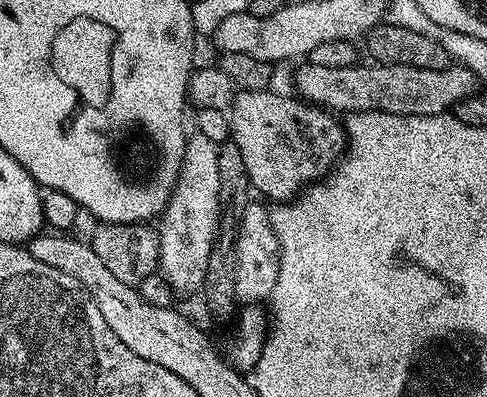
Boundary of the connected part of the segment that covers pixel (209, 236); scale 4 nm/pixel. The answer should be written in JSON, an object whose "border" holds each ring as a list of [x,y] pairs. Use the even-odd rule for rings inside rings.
{"border":[[[188,135],[179,176],[157,224],[158,271],[169,282],[172,293],[178,295],[179,292],[183,296],[191,296],[194,292],[196,295],[205,282],[205,266],[209,266],[209,254],[215,245],[215,233],[219,230],[218,153],[217,145],[209,142],[209,138]]]}

